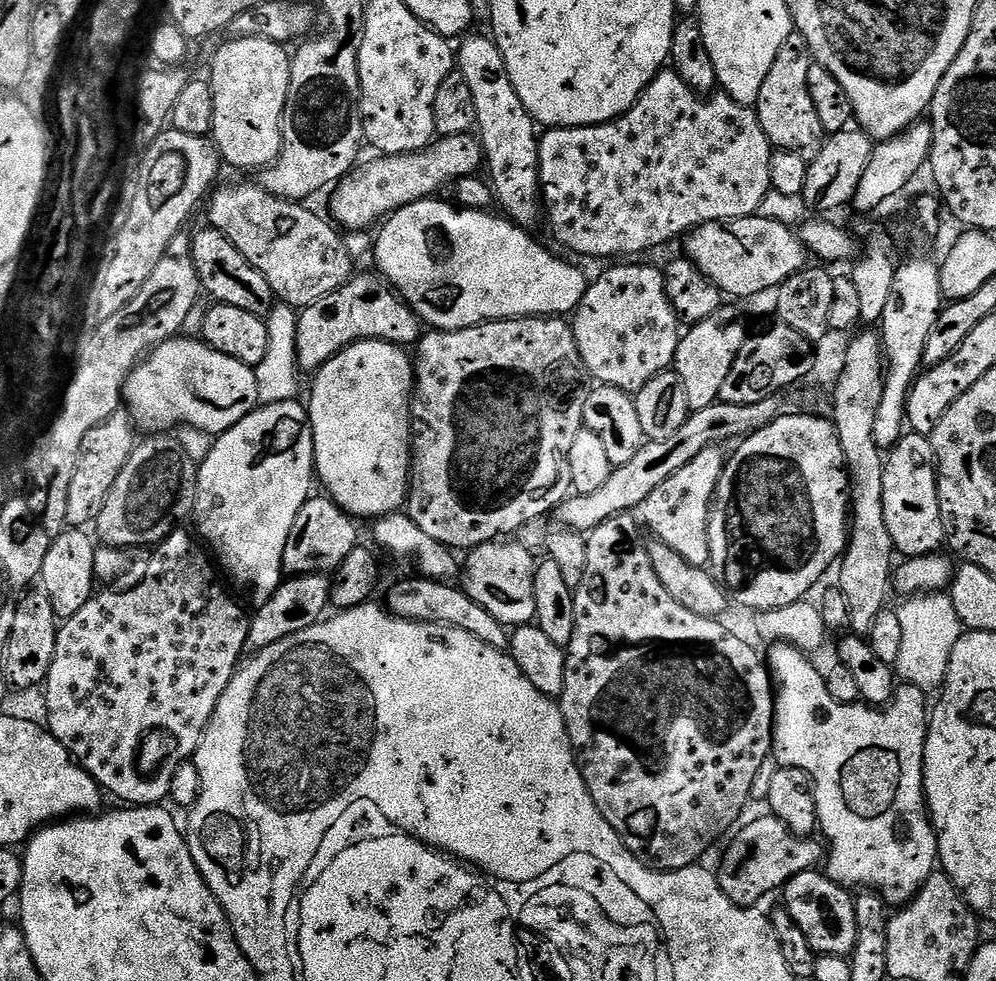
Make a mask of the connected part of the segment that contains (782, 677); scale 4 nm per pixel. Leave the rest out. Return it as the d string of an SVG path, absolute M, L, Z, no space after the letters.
M776 642L771 645L772 649L769 650L768 656L766 652L766 663L768 666L768 671L772 674L773 685L778 686L775 689L774 695L776 697L776 718L772 721L772 751L771 755L774 757L777 765L781 768L797 768L802 770L808 776L812 778L812 787L816 794L816 809L821 818L827 818L827 816L864 816L864 836L840 836L832 844L832 849L827 849L826 856L832 859L832 869L830 869L830 875L835 884L843 884L845 888L849 890L856 890L863 886L868 890L875 890L881 894L889 894L888 892L896 892L897 905L903 906L908 903L909 900L913 900L918 894L918 890L932 877L932 873L937 871L938 868L938 853L936 850L936 830L932 826L931 819L928 814L928 806L924 799L924 747L926 746L926 738L928 737L928 722L930 719L930 700L926 693L923 692L918 686L913 684L901 683L896 689L896 695L892 697L892 701L884 707L869 706L863 702L857 702L854 704L839 704L834 702L834 698L830 698L830 690L826 690L826 682L824 681L824 672L821 669L816 669L814 665L811 664L809 657L805 653L801 652L800 649L795 648L792 644L786 644L783 642Z

